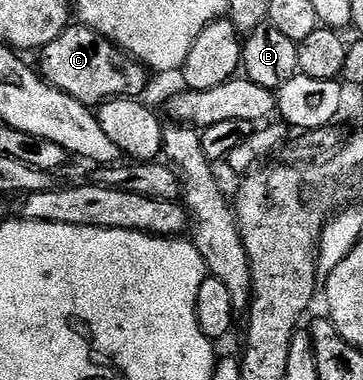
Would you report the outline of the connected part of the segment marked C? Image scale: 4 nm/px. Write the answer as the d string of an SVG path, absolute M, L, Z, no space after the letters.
M78 22L72 23L57 38L53 38L53 42L49 42L49 46L45 46L38 56L37 68L43 79L88 106L120 98L139 98L147 88L149 72L144 65L99 32Z

